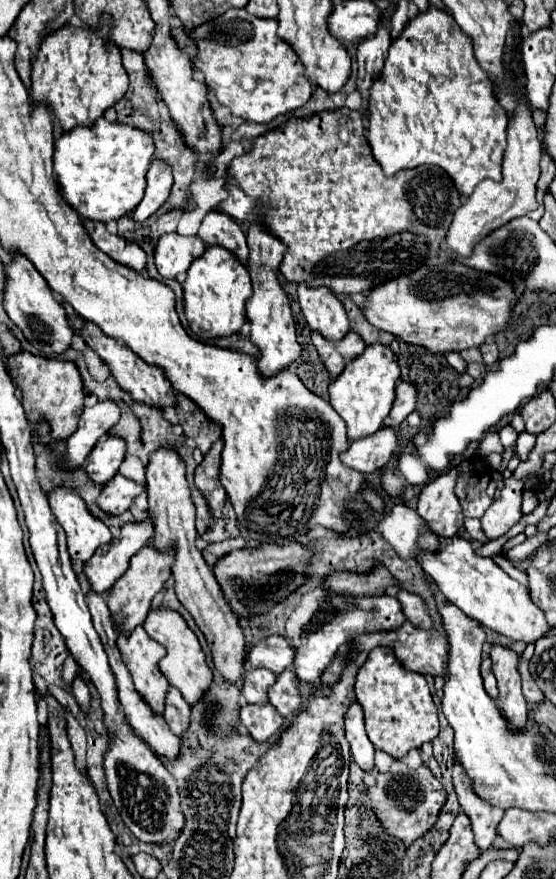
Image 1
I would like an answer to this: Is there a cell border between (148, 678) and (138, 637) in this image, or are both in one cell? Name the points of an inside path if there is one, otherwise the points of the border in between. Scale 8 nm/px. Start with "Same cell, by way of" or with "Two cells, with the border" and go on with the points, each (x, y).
Same cell, by way of (133, 642)

